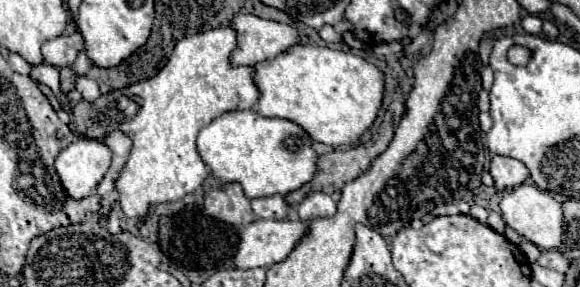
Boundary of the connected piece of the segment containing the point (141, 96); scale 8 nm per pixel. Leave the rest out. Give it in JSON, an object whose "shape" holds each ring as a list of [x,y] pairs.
{"shape":[[[219,27],[185,37],[175,45],[175,51],[167,61],[167,65],[151,79],[139,81],[123,89],[113,89],[111,93],[105,93],[95,101],[81,99],[71,107],[73,131],[79,137],[105,141],[105,137],[113,131],[123,131],[127,133],[127,137],[131,137],[133,145],[129,157],[123,169],[119,171],[119,177],[115,179],[115,189],[119,191],[119,205],[127,217],[143,219],[149,213],[149,207],[183,199],[187,193],[193,193],[197,187],[201,187],[203,179],[207,177],[207,167],[195,149],[197,133],[223,113],[251,109],[251,107],[255,109],[259,91],[251,79],[253,67],[231,67],[229,53],[233,49],[235,49],[235,31],[231,27]]]}

